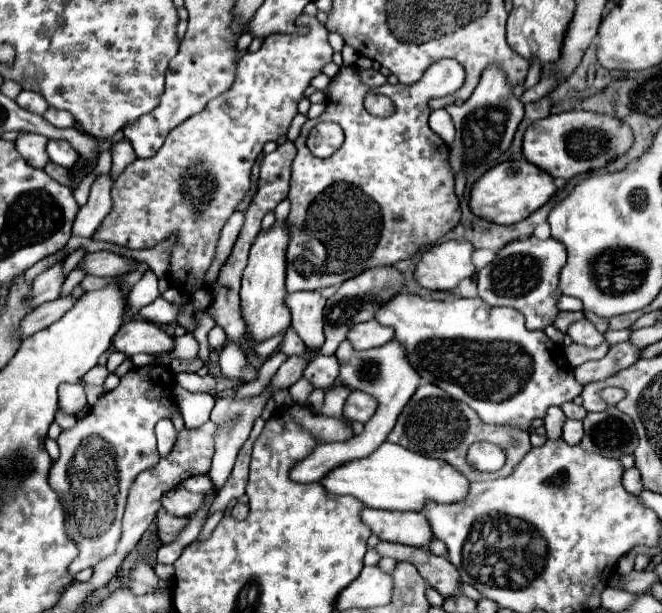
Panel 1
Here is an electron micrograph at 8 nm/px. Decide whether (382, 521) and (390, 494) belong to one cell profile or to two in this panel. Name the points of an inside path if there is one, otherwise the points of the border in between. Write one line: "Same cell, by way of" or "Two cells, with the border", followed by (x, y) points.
Two cells, with the border (366, 507), (374, 508), (377, 510), (397, 512), (424, 511)

